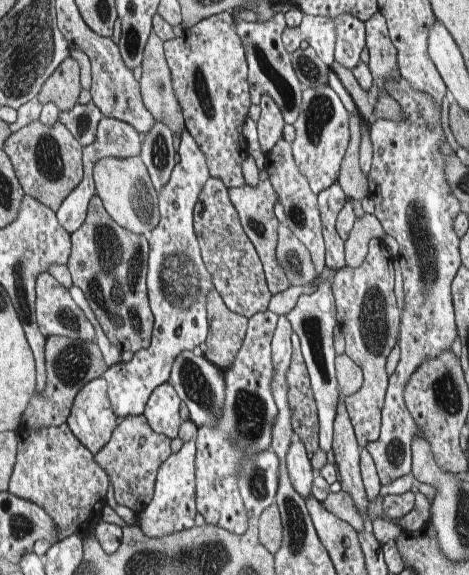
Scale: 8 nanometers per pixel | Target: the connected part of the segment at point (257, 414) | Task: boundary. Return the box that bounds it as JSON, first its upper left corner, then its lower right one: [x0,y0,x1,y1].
[195,310,279,534]

